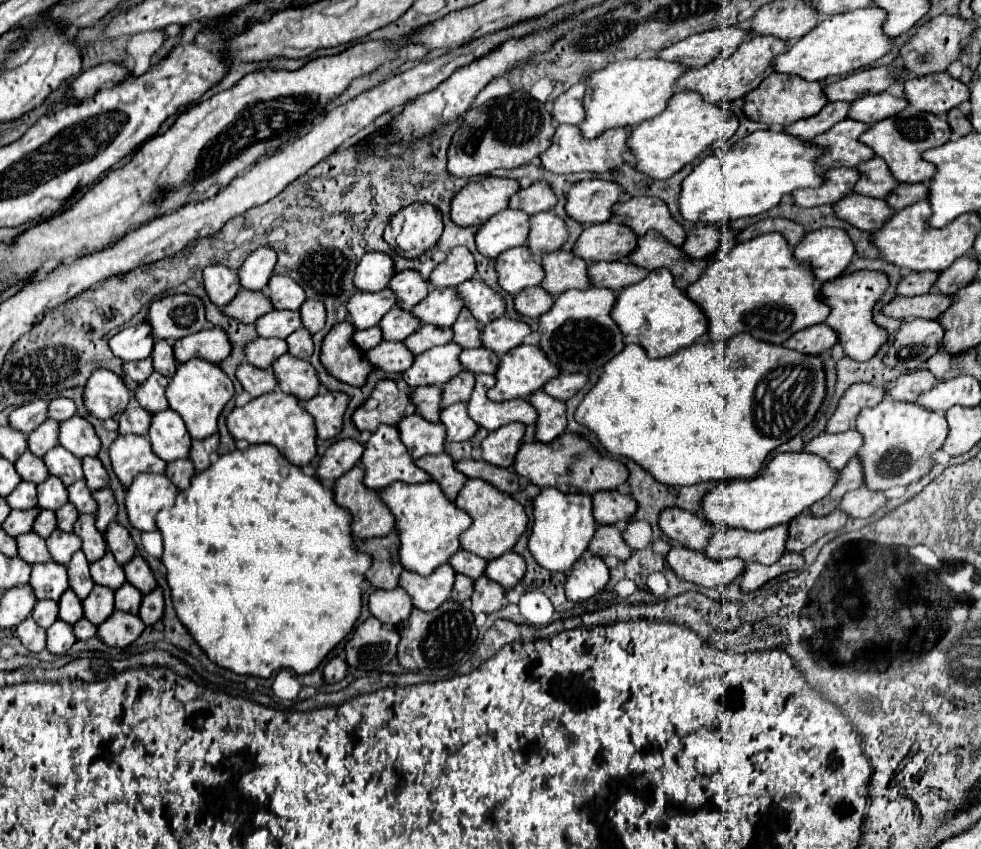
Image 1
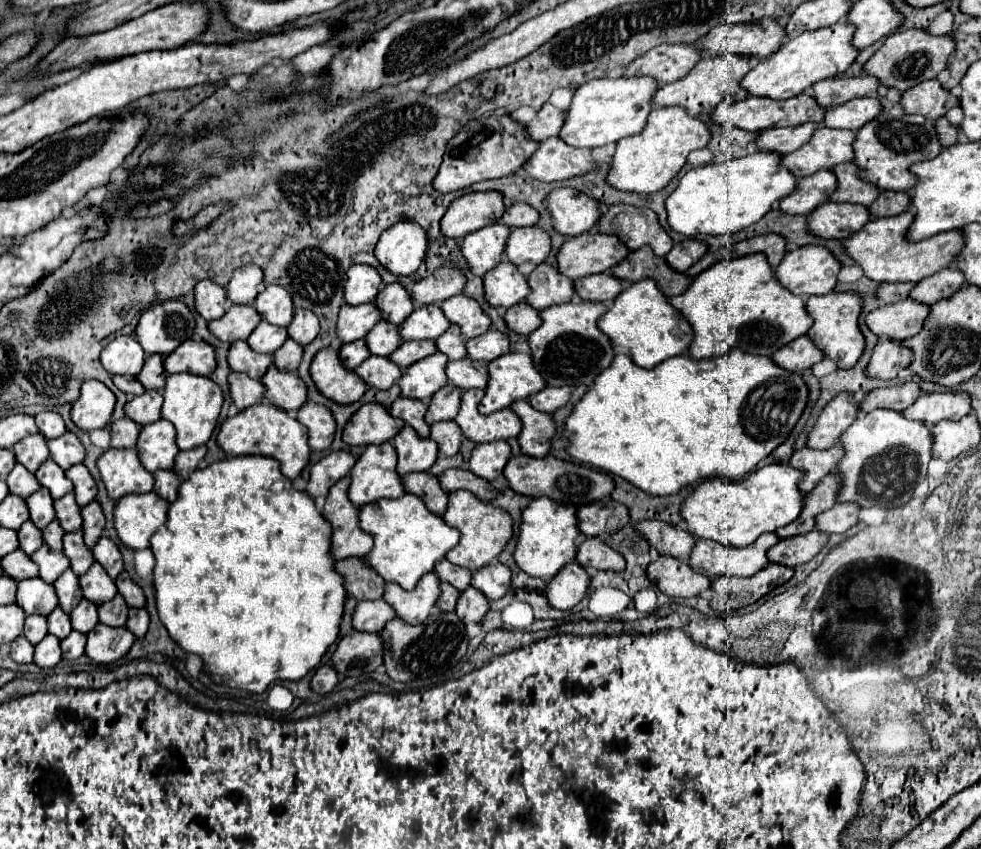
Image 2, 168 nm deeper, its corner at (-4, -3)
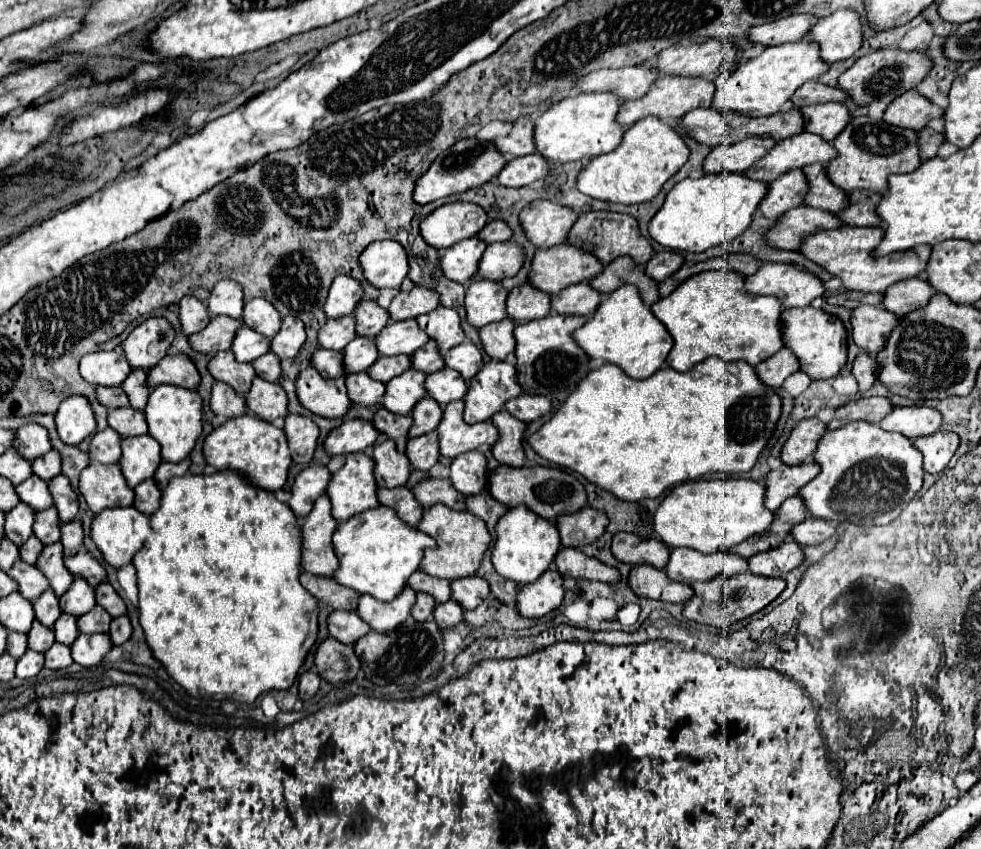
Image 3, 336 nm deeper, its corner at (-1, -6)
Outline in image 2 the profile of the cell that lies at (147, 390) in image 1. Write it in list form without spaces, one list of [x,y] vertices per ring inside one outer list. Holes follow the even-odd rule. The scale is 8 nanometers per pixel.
[[[145,391],[141,397],[131,397],[125,403],[125,415],[141,427],[155,423],[161,417],[161,399],[159,391]]]

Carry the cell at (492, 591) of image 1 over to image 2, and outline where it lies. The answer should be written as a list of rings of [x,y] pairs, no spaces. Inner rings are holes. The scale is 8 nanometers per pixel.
[[[469,587],[461,593],[455,613],[457,617],[467,625],[467,623],[477,623],[481,617],[489,611],[489,601],[485,601],[485,595],[481,595],[477,589]]]

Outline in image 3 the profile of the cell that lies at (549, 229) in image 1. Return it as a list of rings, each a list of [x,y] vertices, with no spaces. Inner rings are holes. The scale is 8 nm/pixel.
[[[514,240],[490,244],[480,260],[478,276],[488,280],[504,280],[508,276],[516,276],[524,266],[526,252]]]

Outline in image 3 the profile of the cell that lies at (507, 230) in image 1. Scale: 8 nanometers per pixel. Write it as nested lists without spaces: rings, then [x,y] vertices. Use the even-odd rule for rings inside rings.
[[[472,236],[466,238],[452,248],[446,248],[440,252],[440,266],[446,274],[446,278],[466,284],[470,278],[476,276],[478,272],[478,262],[486,250],[486,242]]]

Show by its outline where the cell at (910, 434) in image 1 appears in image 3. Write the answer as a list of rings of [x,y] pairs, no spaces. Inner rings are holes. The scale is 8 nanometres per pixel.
[[[856,420],[838,430],[828,430],[814,458],[820,464],[820,474],[800,490],[800,496],[816,518],[832,520],[834,514],[848,520],[856,514],[890,522],[922,488],[920,450],[904,434],[886,432],[876,422]]]

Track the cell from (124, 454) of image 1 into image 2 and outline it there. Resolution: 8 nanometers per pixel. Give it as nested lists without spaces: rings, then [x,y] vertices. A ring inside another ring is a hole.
[[[135,449],[105,451],[97,459],[97,469],[113,501],[129,493],[149,493],[153,489],[153,475],[143,469]]]

